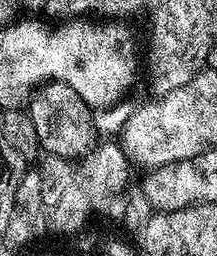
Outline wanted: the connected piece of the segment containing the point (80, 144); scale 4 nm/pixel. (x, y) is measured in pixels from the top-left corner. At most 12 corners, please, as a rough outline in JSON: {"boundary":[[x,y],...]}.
{"boundary":[[49,81],[26,112],[44,153],[83,159],[98,144],[94,109]]}

